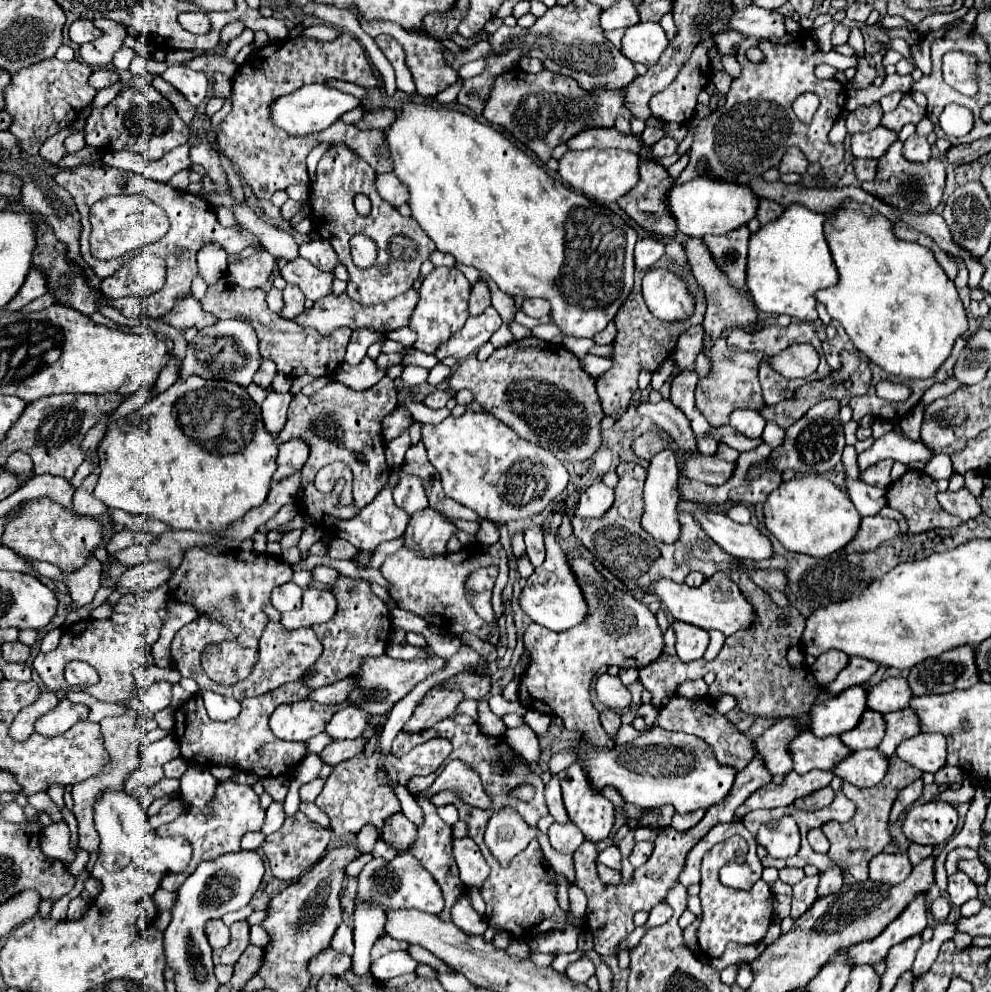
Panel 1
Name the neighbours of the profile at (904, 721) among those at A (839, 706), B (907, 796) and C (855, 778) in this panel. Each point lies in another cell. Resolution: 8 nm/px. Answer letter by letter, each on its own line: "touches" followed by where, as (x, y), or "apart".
A: apart
B: apart
C: touches (882, 753)

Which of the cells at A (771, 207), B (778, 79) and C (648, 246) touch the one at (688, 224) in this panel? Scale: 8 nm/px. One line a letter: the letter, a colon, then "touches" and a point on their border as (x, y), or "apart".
A: touches (757, 207)
B: touches (711, 179)
C: apart

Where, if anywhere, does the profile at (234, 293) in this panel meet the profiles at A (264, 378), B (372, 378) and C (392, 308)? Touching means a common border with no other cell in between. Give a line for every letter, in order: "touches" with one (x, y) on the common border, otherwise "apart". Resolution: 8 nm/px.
A: touches (271, 360)
B: touches (337, 368)
C: touches (320, 334)

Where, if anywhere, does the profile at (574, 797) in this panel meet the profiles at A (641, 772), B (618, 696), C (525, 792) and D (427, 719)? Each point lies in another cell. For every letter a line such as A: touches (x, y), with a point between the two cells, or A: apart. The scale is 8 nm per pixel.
A: touches (586, 777)
B: apart
C: apart
D: apart

